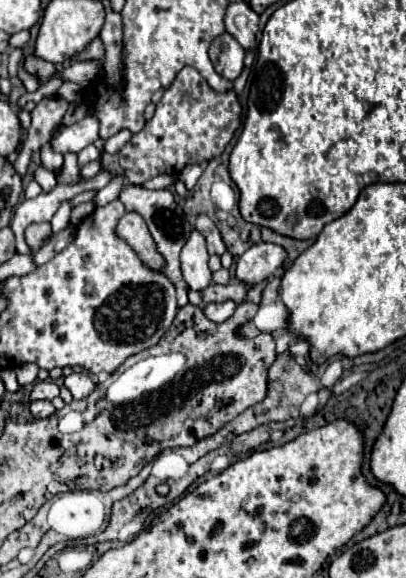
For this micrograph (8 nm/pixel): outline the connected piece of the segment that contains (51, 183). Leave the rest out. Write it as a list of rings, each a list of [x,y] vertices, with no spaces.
[[[37,169],[35,171],[35,181],[43,187],[43,191],[47,193],[47,191],[51,191],[55,185],[57,185],[57,181],[55,181],[55,175],[53,175],[53,171],[49,171],[49,169]]]

